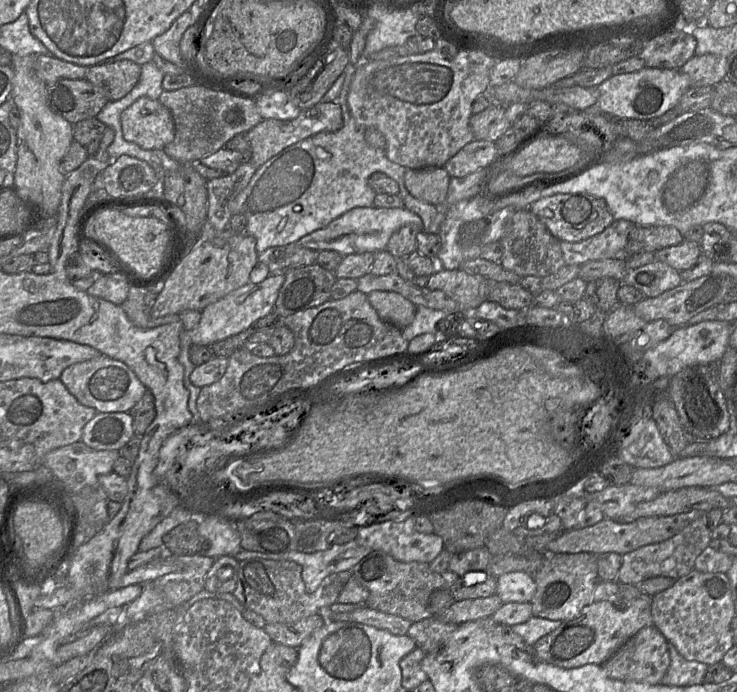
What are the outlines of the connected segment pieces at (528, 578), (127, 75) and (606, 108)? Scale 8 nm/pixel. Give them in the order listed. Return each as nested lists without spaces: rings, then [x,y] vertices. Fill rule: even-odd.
[[[514,571],[497,577],[496,595],[504,603],[529,602],[536,590],[533,575]]]
[[[119,60],[88,67],[85,79],[102,92],[108,101],[116,101],[133,89],[140,74],[141,65],[131,60]]]
[[[644,67],[636,72],[612,75],[598,85],[596,106],[598,111],[610,118],[655,119],[676,108],[681,97],[690,87],[690,77],[681,72],[681,68]]]

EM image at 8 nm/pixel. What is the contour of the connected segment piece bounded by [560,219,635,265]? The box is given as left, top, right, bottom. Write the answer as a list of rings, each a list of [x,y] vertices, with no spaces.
[[[626,219],[614,220],[602,232],[579,242],[560,241],[566,264],[581,265],[588,261],[626,259],[628,235],[635,224]]]

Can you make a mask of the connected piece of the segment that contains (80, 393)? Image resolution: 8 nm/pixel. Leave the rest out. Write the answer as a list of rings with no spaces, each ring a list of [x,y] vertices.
[[[105,355],[67,367],[59,379],[79,403],[99,413],[129,412],[148,391],[128,365]]]

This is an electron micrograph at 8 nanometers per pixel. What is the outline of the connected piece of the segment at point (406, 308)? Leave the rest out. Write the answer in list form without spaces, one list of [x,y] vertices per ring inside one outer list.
[[[375,290],[368,294],[369,301],[381,319],[404,329],[415,318],[417,306],[400,293]]]

